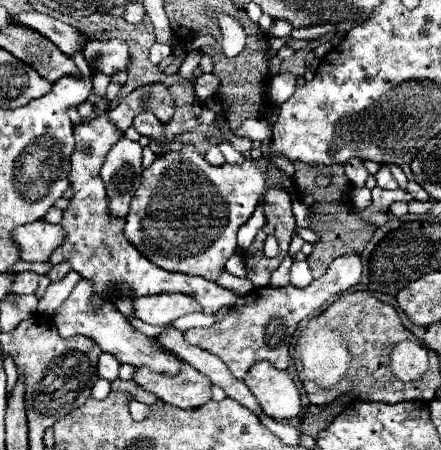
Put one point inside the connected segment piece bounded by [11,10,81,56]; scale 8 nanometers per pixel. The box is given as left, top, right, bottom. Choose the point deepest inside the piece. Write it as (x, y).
(62, 35)

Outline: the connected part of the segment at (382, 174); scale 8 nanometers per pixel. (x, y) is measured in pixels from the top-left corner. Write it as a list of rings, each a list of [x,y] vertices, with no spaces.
[[[383,166],[383,168],[375,174],[375,178],[377,178],[377,186],[379,186],[379,188],[387,188],[387,190],[395,190],[395,188],[397,188],[397,182],[395,182],[395,178],[391,176],[391,172],[389,172],[387,166]]]

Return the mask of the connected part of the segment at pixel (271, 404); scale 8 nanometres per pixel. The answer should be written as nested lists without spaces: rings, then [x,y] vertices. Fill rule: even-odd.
[[[261,360],[251,366],[243,382],[269,418],[285,420],[301,414],[301,394],[287,370],[277,370],[267,360]]]

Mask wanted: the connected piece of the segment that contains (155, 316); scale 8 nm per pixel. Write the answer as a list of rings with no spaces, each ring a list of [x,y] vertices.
[[[159,294],[159,296],[141,296],[139,300],[135,300],[137,318],[155,326],[171,324],[173,320],[189,312],[203,312],[203,308],[199,308],[199,302],[193,296]]]

